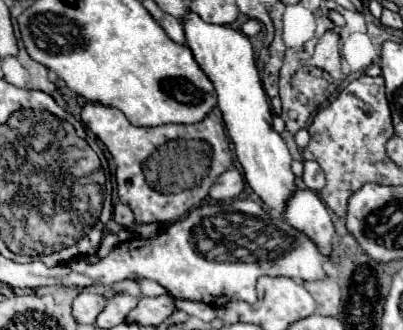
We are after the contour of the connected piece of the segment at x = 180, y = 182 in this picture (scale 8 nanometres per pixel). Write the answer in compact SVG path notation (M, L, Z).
M86 104L80 116L82 124L94 132L116 164L118 200L132 208L138 224L180 220L190 208L198 206L214 180L232 168L230 144L218 114L208 114L196 124L164 124L156 128L136 128L128 118L110 106Z

